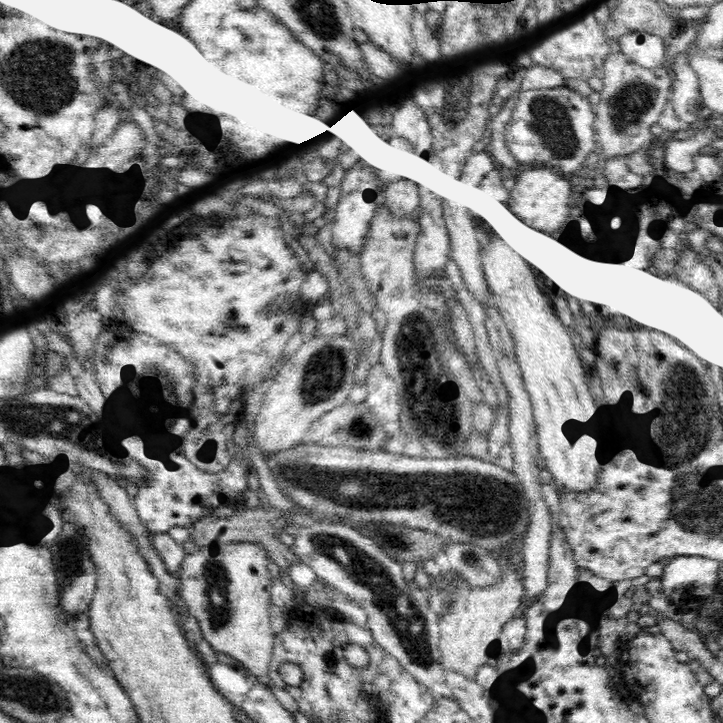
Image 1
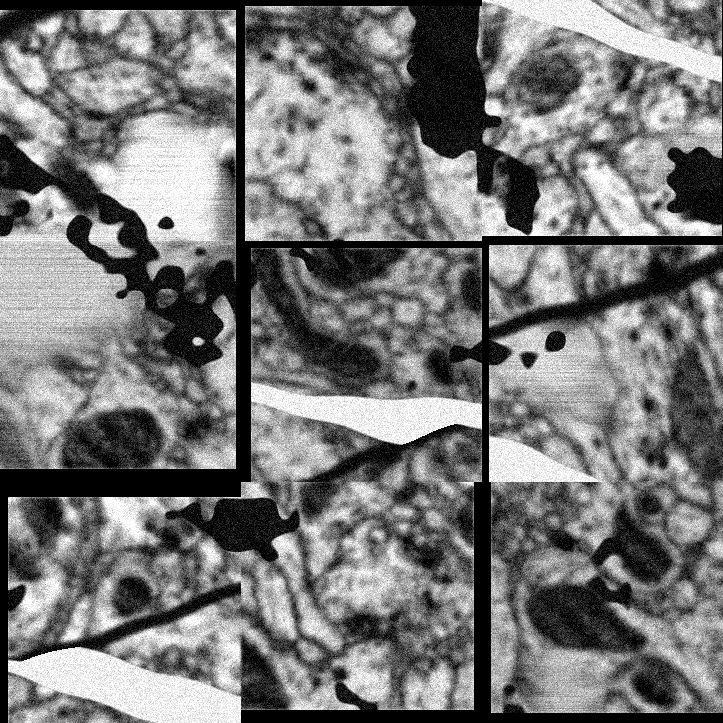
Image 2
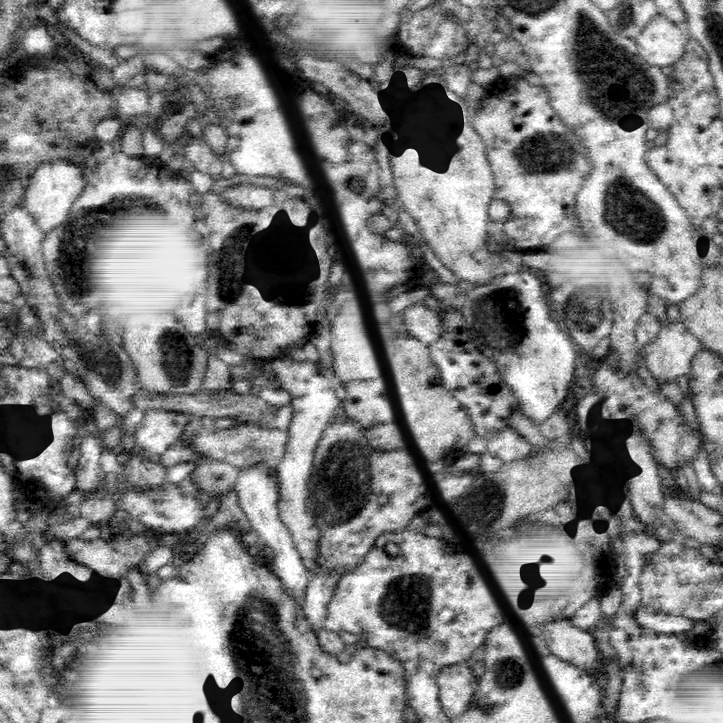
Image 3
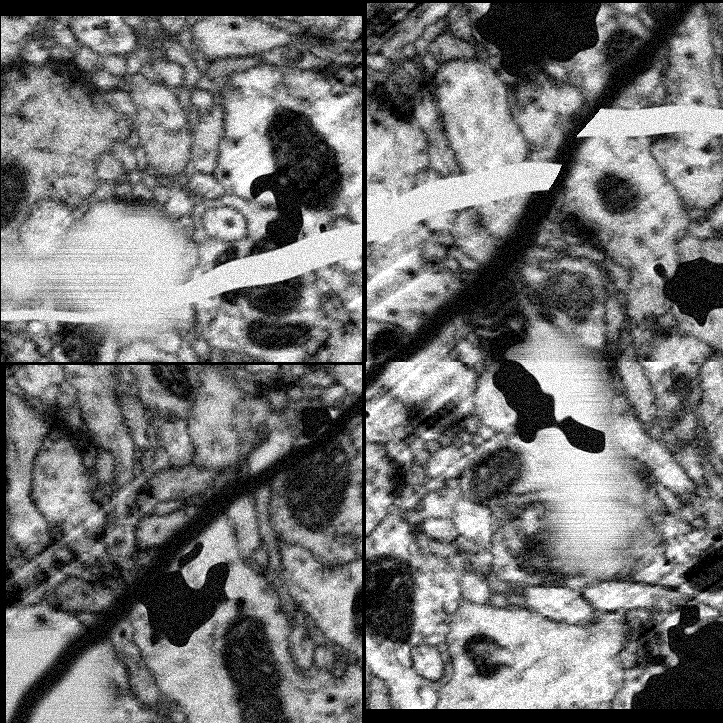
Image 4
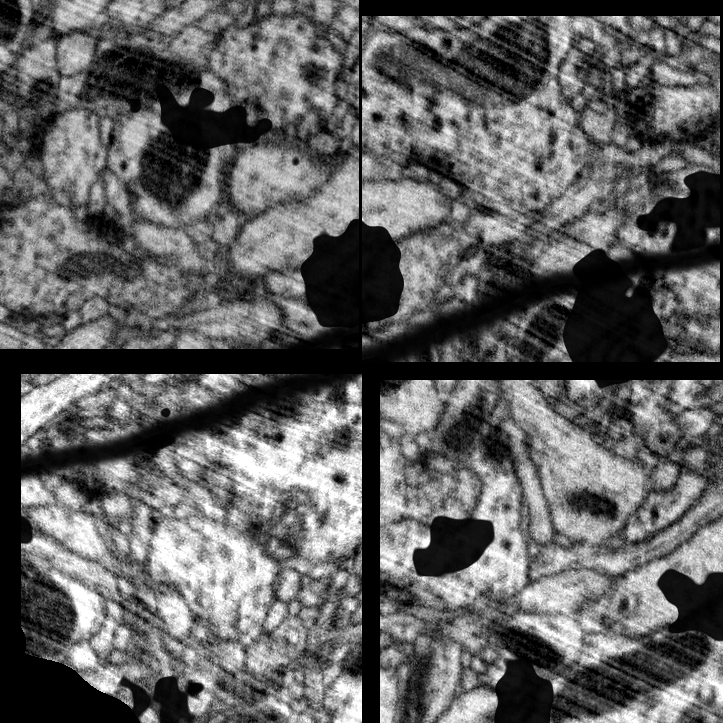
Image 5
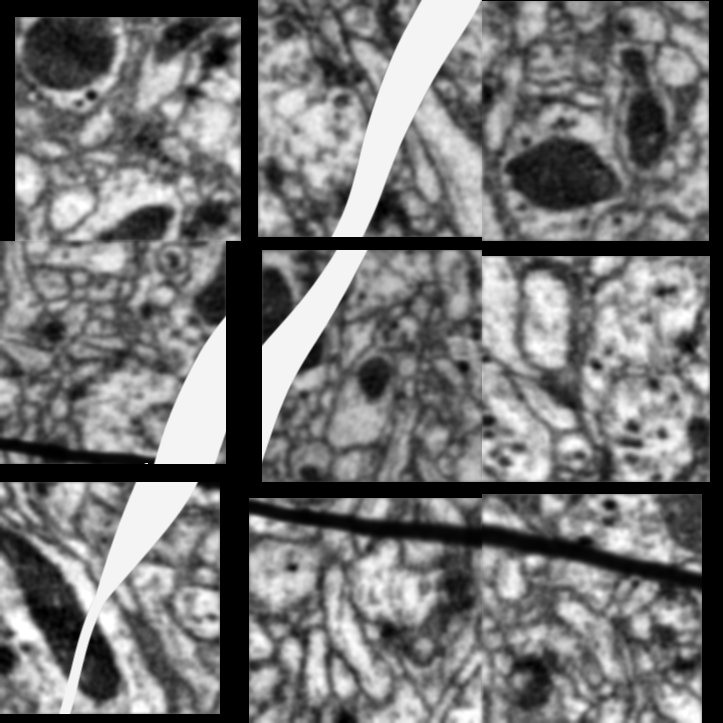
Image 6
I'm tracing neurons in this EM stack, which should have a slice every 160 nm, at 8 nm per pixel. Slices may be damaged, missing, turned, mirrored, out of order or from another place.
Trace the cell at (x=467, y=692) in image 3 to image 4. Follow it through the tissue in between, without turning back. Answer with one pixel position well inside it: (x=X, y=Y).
(x=426, y=660)

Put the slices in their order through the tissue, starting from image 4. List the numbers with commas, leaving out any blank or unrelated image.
4, 3, 2, 6, 5, 1

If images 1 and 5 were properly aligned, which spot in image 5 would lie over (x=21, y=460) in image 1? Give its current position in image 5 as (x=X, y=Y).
(x=460, y=703)

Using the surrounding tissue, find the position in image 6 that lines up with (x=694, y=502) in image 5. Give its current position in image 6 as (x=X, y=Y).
(x=278, y=703)

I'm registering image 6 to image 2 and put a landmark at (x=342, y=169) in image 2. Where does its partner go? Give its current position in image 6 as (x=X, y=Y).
(x=328, y=152)

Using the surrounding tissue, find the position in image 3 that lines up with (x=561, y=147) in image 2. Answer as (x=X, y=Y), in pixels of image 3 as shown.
(x=554, y=635)

